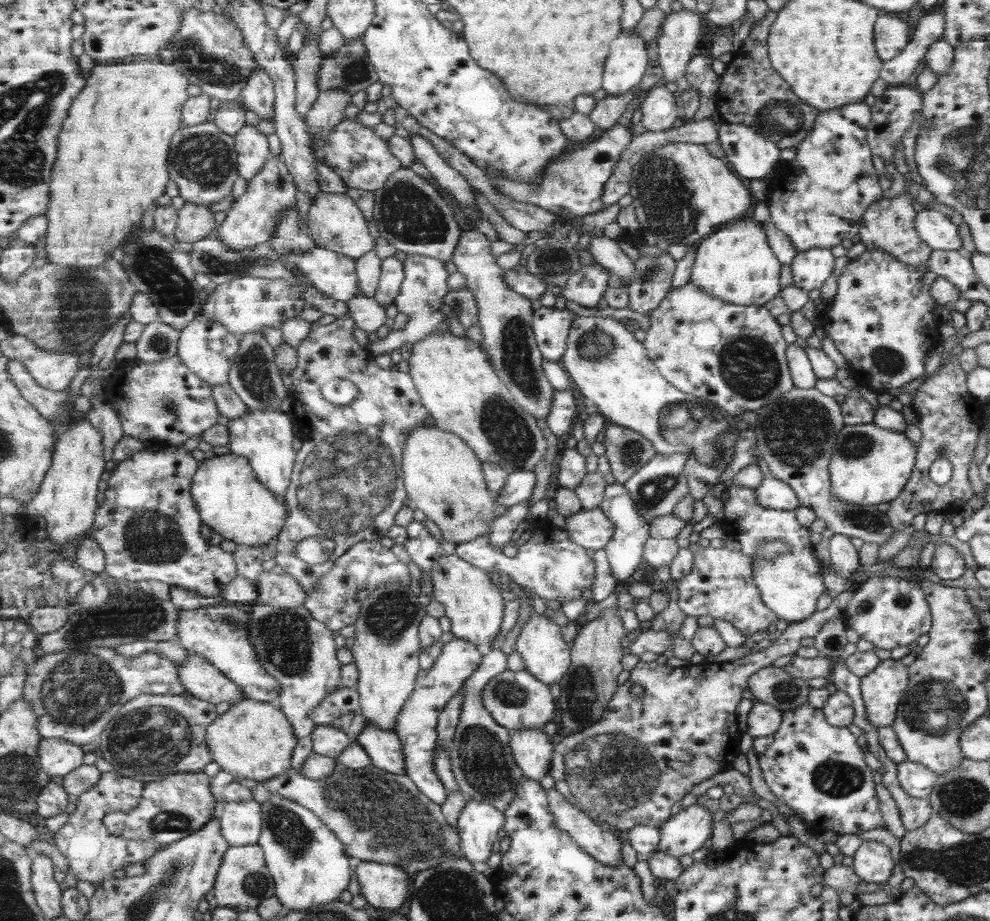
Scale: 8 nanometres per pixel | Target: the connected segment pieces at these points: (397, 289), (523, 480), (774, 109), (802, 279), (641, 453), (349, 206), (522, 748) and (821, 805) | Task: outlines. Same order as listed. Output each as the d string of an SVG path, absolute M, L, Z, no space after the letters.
M394 255L384 259L383 276L376 300L380 305L397 305L397 299L403 293L403 285L407 278L405 262Z
M514 471L508 480L508 486L496 495L498 504L512 507L520 502L528 502L538 486L538 474L535 471Z
M768 10L766 16L760 22L754 22L749 36L734 54L733 59L726 65L726 71L721 75L718 95L714 96L718 122L744 124L758 131L768 140L774 142L779 149L794 149L800 142L811 133L813 124L818 116L819 110L806 104L798 98L790 88L790 85L778 75L769 62L767 49L767 38L770 28L777 18L777 11Z
M812 248L797 252L792 268L793 285L806 292L819 290L833 274L835 257L828 248Z
M618 423L608 425L604 445L613 476L622 484L638 474L659 453L644 434Z
M323 190L312 205L309 222L310 233L318 246L328 247L328 250L336 250L355 259L376 250L376 238L370 234L367 215L349 192L332 194Z
M520 729L515 731L511 741L515 758L524 770L526 777L541 781L551 773L556 753L556 742L544 729Z
M804 702L792 710L782 713L782 722L773 734L774 742L758 756L762 776L773 796L791 808L791 814L807 823L811 833L824 831L837 832L838 835L866 832L885 827L874 783L875 773L865 760L864 747L858 745L856 737L848 727L832 726L826 722L822 709Z

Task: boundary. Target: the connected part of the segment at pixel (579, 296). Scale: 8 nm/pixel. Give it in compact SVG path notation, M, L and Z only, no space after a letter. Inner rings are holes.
M600 264L594 266L583 266L581 270L570 277L570 281L563 287L562 295L568 300L578 303L582 307L596 309L598 304L604 300L604 294L610 289L609 268Z

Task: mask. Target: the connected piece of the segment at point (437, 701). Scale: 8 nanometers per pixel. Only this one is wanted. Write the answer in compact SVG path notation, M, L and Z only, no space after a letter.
M450 636L445 640L444 652L432 670L423 669L420 672L416 692L396 724L396 732L400 735L407 755L408 776L436 804L444 807L448 802L449 791L436 773L435 751L439 745L439 722L444 709L450 701L465 686L467 680L480 668L484 662L485 651L476 643L464 638Z

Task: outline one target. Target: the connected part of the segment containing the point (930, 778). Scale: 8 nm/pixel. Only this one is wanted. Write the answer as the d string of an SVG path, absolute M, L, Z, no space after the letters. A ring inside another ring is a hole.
M906 760L898 768L898 781L902 789L912 797L928 799L938 776L924 765Z

